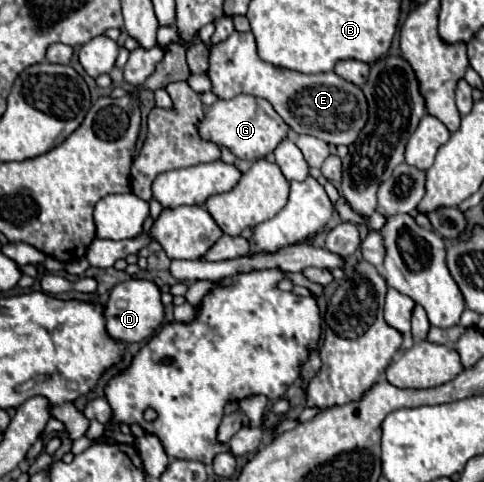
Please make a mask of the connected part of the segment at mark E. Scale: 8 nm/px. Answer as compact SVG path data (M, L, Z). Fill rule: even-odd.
M233 31L227 41L209 51L209 77L213 93L219 99L231 99L241 93L263 97L295 133L319 137L329 145L353 145L367 123L367 101L357 85L341 79L333 71L305 75L265 63L257 53L257 43L251 33Z

